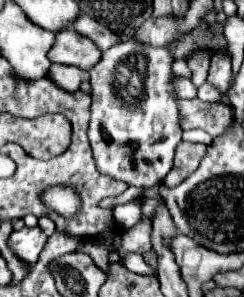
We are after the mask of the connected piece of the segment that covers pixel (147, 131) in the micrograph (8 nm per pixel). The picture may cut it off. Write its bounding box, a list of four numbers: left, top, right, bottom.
[88,38,182,190]

